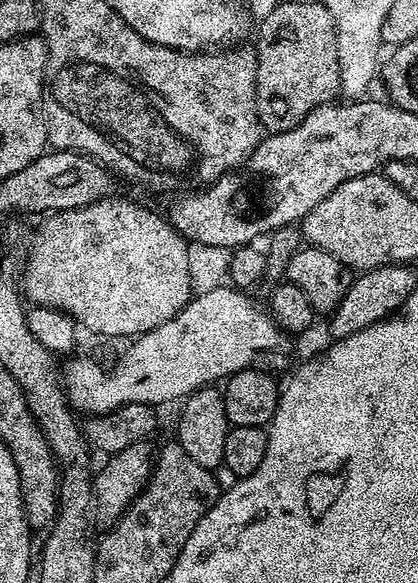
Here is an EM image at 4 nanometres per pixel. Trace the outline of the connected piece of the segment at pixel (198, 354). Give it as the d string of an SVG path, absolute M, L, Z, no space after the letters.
M234 286L199 291L171 320L137 337L107 372L90 356L70 358L75 360L64 364L64 387L71 408L79 413L101 414L126 404L159 406L165 400L182 402L200 388L243 372L257 361L257 356L284 347L287 337L269 311L257 308L246 296L245 291Z

